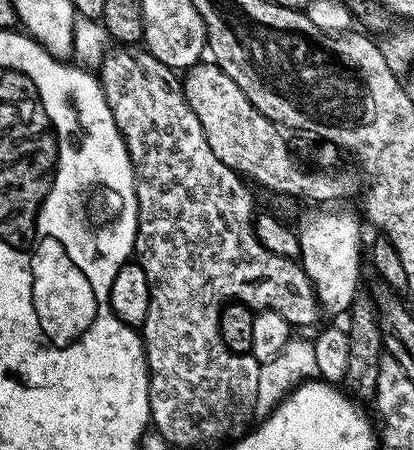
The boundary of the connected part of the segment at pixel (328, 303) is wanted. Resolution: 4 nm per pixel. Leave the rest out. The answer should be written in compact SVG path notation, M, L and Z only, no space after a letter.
M317 211L311 214L303 223L299 225L298 228L298 237L300 239L300 258L299 264L301 268L304 270L305 274L308 275L308 278L311 279L313 289L316 291L317 300L321 302L322 310L328 311L329 309L333 313L341 313L344 314L346 310L352 306L353 302L356 301L359 290L359 277L361 275L361 259L363 263L363 251L361 255L361 225L362 222L355 216L345 213L343 211Z

